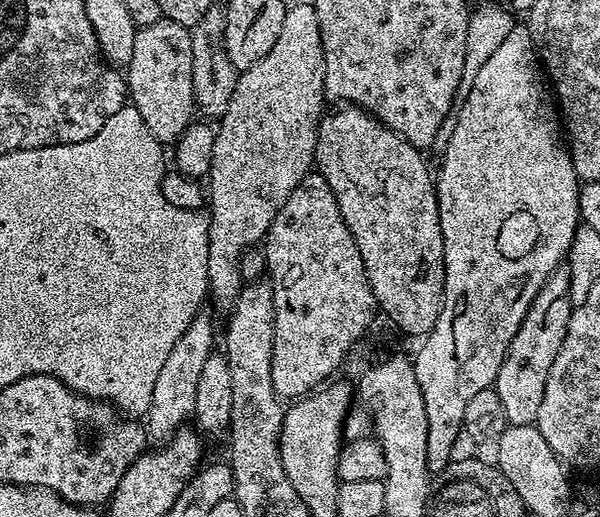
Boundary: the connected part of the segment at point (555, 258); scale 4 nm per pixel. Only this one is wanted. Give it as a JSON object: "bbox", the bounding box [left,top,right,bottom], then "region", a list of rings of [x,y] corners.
{"bbox":[414,23,582,475],"region":[[[518,23],[510,31],[510,36],[502,42],[490,55],[490,60],[482,66],[482,71],[474,75],[474,87],[470,87],[470,95],[462,98],[462,104],[455,114],[456,126],[448,137],[448,146],[444,149],[444,158],[440,161],[440,173],[435,174],[436,198],[440,212],[442,227],[442,243],[444,244],[444,302],[438,315],[438,323],[423,338],[420,350],[414,356],[418,387],[422,387],[422,399],[426,403],[426,423],[428,438],[426,439],[426,463],[429,474],[440,475],[452,464],[456,449],[456,440],[462,437],[466,407],[474,395],[483,389],[491,389],[496,384],[496,376],[508,354],[510,343],[518,335],[518,327],[522,327],[522,319],[526,319],[526,311],[530,311],[530,303],[534,303],[534,295],[542,291],[542,283],[555,269],[565,264],[570,247],[574,243],[577,225],[581,224],[580,191],[582,182],[576,175],[569,146],[562,132],[562,118],[554,100],[553,90],[542,72],[542,62],[536,51],[536,44],[530,35],[527,24]]]}

